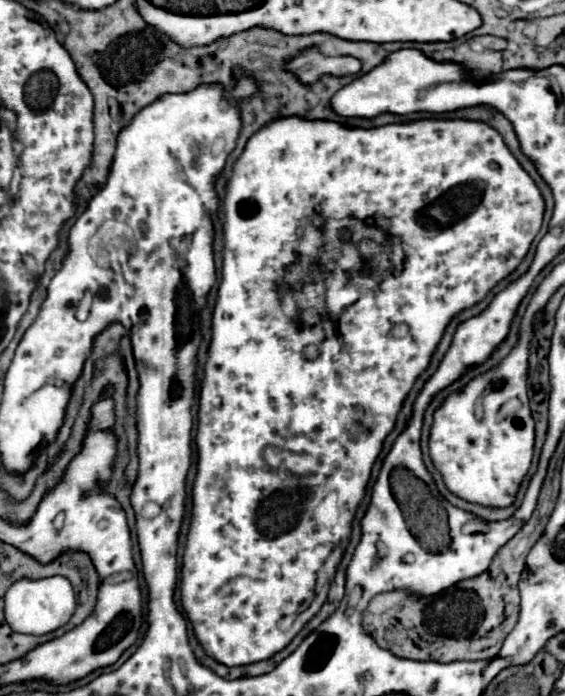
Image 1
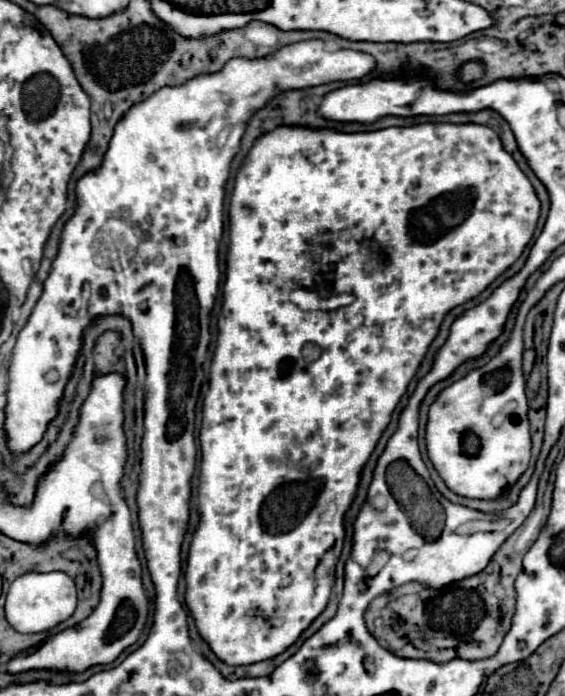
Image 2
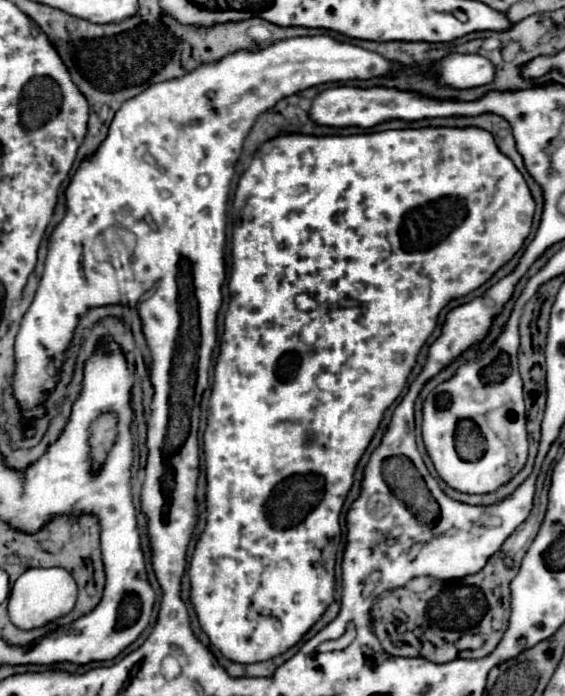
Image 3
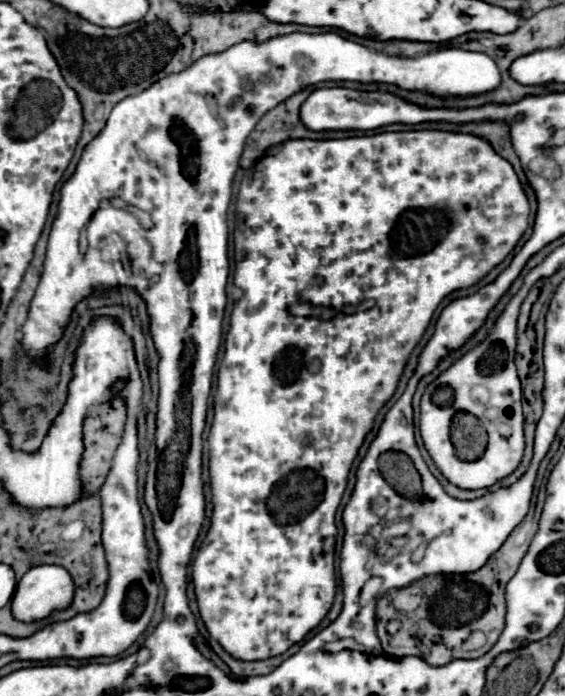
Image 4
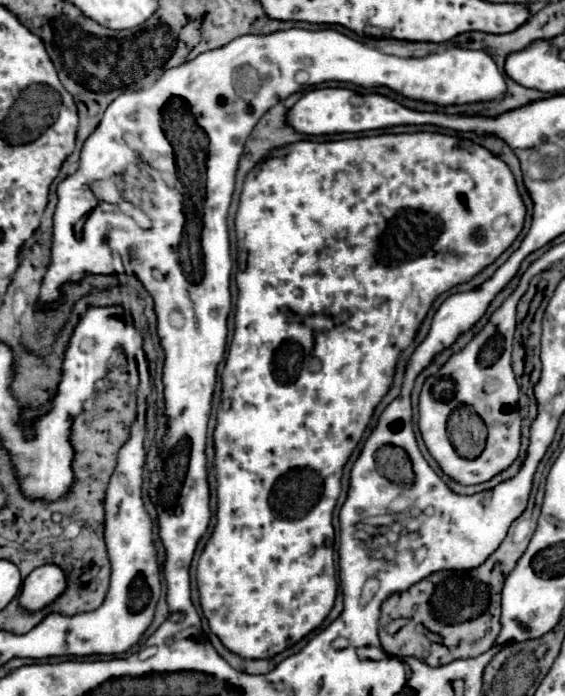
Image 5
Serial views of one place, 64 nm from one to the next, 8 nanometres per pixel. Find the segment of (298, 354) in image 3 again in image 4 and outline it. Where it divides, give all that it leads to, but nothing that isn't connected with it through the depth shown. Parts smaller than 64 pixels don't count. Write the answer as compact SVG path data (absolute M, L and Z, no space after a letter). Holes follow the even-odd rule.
M414 130L414 132L382 132L374 136L354 136L331 140L288 140L262 156L254 170L250 168L240 184L236 200L236 272L234 284L242 288L244 296L234 304L230 316L230 332L226 334L226 350L218 370L218 394L214 400L214 422L208 436L210 448L210 478L212 478L212 526L204 538L204 544L194 558L194 590L200 606L200 616L222 648L238 660L266 660L286 652L290 646L300 642L310 630L314 630L322 618L328 614L336 594L334 576L334 544L336 524L334 514L344 494L350 466L366 438L372 430L374 418L384 402L396 392L398 378L406 366L406 360L414 346L420 342L430 318L444 296L452 290L468 288L484 278L496 264L500 264L518 244L524 230L528 228L530 204L514 174L510 162L498 158L490 150L488 142L470 134L440 132L440 130ZM314 306L342 310L344 306L354 306L354 314L334 314L330 322L318 322L308 317Z

